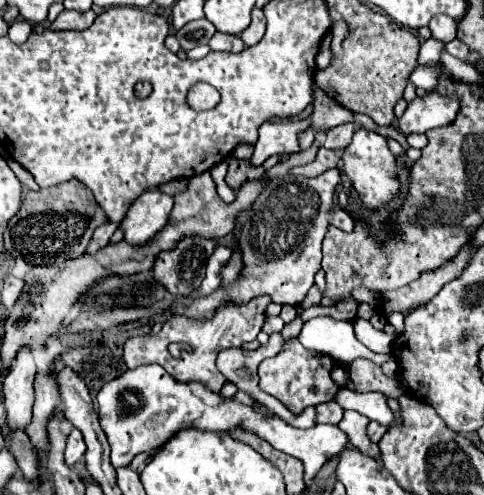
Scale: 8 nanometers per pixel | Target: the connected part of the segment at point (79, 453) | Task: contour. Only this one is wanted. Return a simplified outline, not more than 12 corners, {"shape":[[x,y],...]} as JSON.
{"shape":[[72,429],[66,443],[66,465],[74,465],[86,453],[84,439]]}

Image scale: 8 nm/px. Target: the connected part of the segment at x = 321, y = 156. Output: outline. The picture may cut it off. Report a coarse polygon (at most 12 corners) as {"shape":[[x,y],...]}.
{"shape":[[320,147],[312,163],[292,167],[290,173],[318,177],[338,167],[340,155]]}

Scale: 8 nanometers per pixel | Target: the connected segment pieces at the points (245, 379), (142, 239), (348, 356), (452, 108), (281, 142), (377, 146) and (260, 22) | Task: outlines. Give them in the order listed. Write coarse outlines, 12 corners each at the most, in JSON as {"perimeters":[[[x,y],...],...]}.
{"perimeters":[[[280,333],[256,351],[220,351],[218,371],[266,405],[258,365],[282,347]],[[140,195],[120,223],[128,243],[146,243],[164,227],[174,199]],[[316,317],[298,341],[316,353],[352,363],[396,361],[364,347],[350,321]],[[436,91],[416,97],[398,119],[410,135],[456,119],[458,99]],[[310,119],[264,123],[250,159],[300,153],[298,135]],[[358,127],[344,173],[368,211],[400,193],[386,137]],[[262,9],[252,11],[250,27],[240,39],[250,47],[266,33]]]}

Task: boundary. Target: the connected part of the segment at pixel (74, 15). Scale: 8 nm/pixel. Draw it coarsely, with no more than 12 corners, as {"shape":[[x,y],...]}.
{"shape":[[62,11],[52,31],[88,29],[94,11]]}

